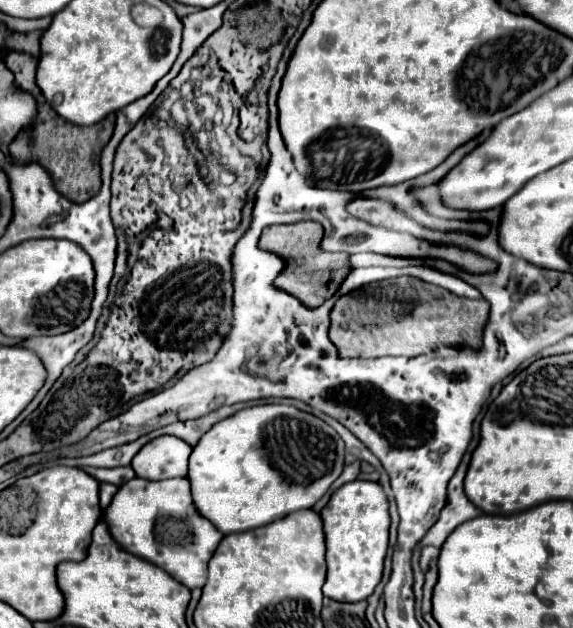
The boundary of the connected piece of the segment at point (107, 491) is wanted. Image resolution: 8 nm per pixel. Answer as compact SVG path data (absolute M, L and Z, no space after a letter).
M101 483L101 509L105 511L107 509L107 505L111 503L111 499L113 499L113 495L117 493L117 487L115 485L109 485L109 483Z

